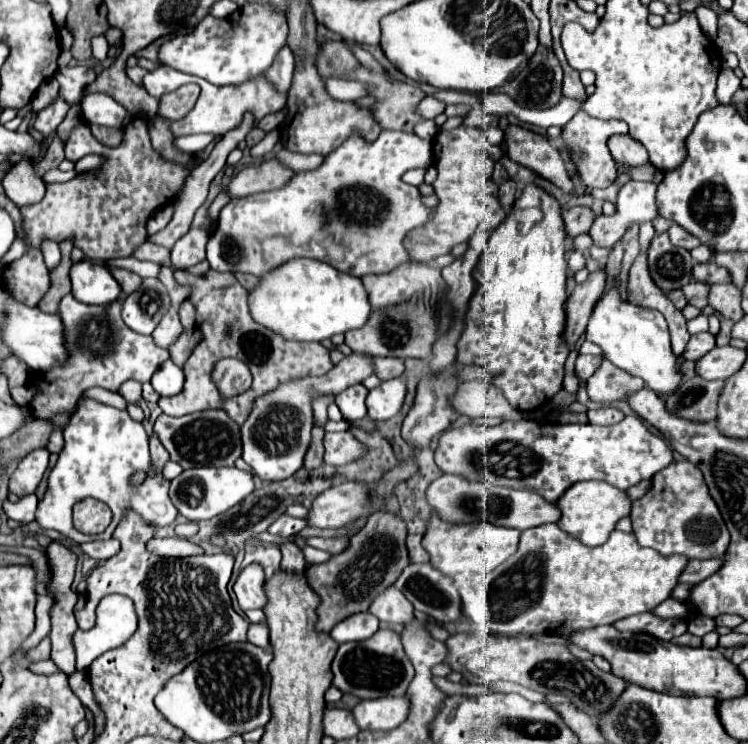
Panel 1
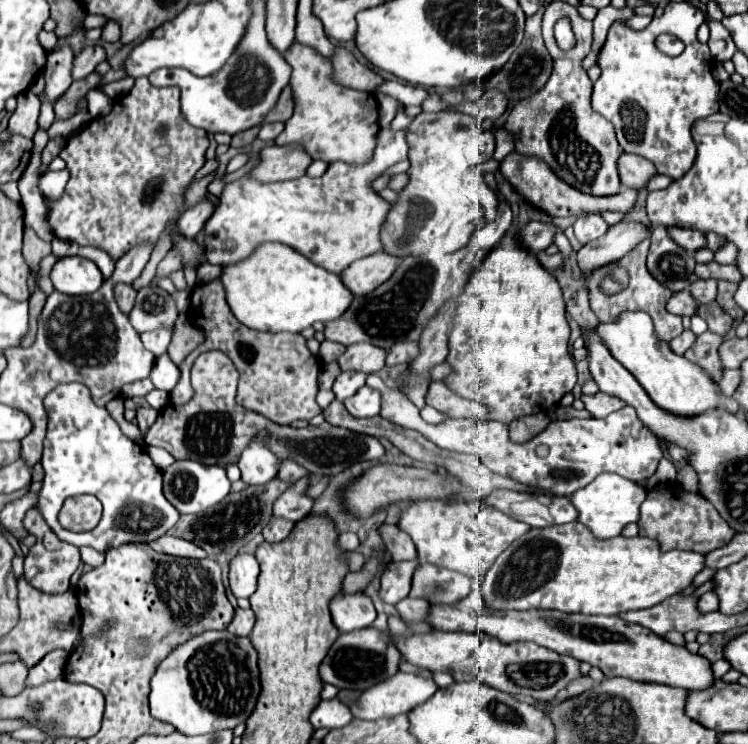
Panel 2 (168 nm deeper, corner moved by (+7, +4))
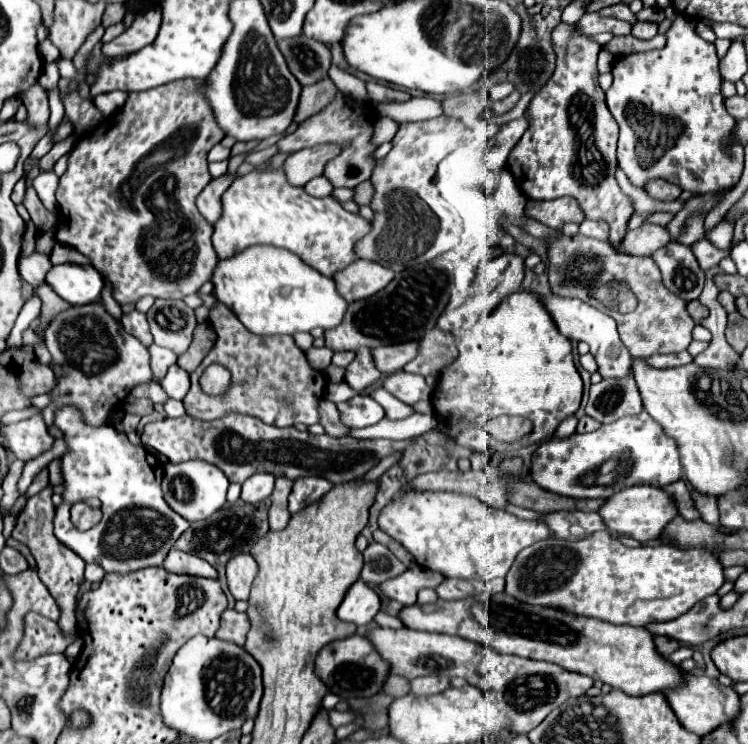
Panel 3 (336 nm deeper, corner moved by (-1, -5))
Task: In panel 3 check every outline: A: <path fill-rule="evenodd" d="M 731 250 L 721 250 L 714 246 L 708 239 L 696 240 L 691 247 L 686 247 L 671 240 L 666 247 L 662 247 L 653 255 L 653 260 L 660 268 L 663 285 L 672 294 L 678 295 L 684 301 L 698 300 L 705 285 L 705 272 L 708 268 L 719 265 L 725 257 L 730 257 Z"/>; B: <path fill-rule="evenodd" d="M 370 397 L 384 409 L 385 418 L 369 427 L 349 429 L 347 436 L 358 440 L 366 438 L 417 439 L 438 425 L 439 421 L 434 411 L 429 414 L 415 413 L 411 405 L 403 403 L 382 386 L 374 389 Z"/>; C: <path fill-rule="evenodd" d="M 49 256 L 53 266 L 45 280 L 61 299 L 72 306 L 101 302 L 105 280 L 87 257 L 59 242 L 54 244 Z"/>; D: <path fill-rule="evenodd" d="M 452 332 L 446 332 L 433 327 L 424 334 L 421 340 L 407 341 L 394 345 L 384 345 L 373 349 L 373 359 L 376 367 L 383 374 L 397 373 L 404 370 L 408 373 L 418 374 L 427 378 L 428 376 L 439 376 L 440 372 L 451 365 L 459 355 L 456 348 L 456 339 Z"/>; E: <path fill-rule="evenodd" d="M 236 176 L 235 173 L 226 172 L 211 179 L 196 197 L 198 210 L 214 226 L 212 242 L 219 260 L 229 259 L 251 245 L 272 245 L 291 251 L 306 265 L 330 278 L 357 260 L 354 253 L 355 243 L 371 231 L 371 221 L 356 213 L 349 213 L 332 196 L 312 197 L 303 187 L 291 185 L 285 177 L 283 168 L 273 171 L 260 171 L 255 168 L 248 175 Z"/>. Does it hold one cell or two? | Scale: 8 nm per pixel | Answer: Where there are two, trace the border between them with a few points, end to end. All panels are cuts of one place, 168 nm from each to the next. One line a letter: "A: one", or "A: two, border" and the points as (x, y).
A: two, border (691, 247), (695, 259), (704, 272)
B: two, border (414, 413), (412, 412), (403, 418), (394, 420), (385, 418)
C: two, border (89, 264), (66, 262), (53, 266)
D: two, border (419, 340), (417, 354), (403, 369)
E: two, border (236, 177), (221, 194), (221, 214), (212, 223)

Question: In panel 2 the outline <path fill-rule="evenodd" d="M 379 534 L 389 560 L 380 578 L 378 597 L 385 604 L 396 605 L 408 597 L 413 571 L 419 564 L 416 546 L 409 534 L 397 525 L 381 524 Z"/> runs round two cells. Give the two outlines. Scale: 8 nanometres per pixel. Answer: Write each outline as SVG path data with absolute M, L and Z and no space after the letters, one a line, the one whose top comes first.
M383 523L379 527L379 534L384 542L389 560L400 562L417 559L416 546L412 538L397 525Z
M388 560L380 578L378 597L385 604L396 605L408 597L413 571L416 571L419 561L395 562Z

